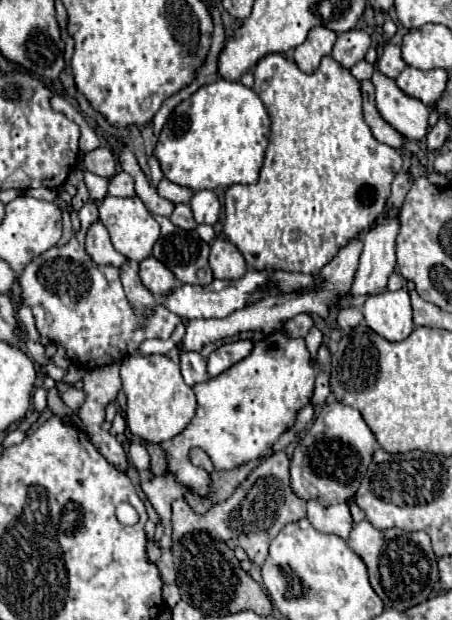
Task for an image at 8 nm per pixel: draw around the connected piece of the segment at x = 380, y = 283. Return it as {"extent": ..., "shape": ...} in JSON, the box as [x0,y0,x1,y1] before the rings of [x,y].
{"extent":[351,207,399,295],"shape":[[[385,207],[377,223],[367,229],[363,237],[361,261],[351,287],[353,295],[375,295],[385,291],[387,279],[395,271],[395,239],[399,231],[399,213],[391,215],[391,207]]]}

